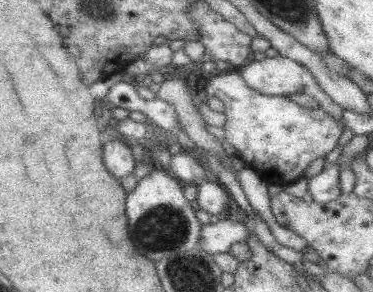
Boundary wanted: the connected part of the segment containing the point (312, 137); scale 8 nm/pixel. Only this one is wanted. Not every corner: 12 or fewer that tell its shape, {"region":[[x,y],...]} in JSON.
{"region":[[209,75],[224,138],[267,183],[285,186],[344,130],[320,108]]}

